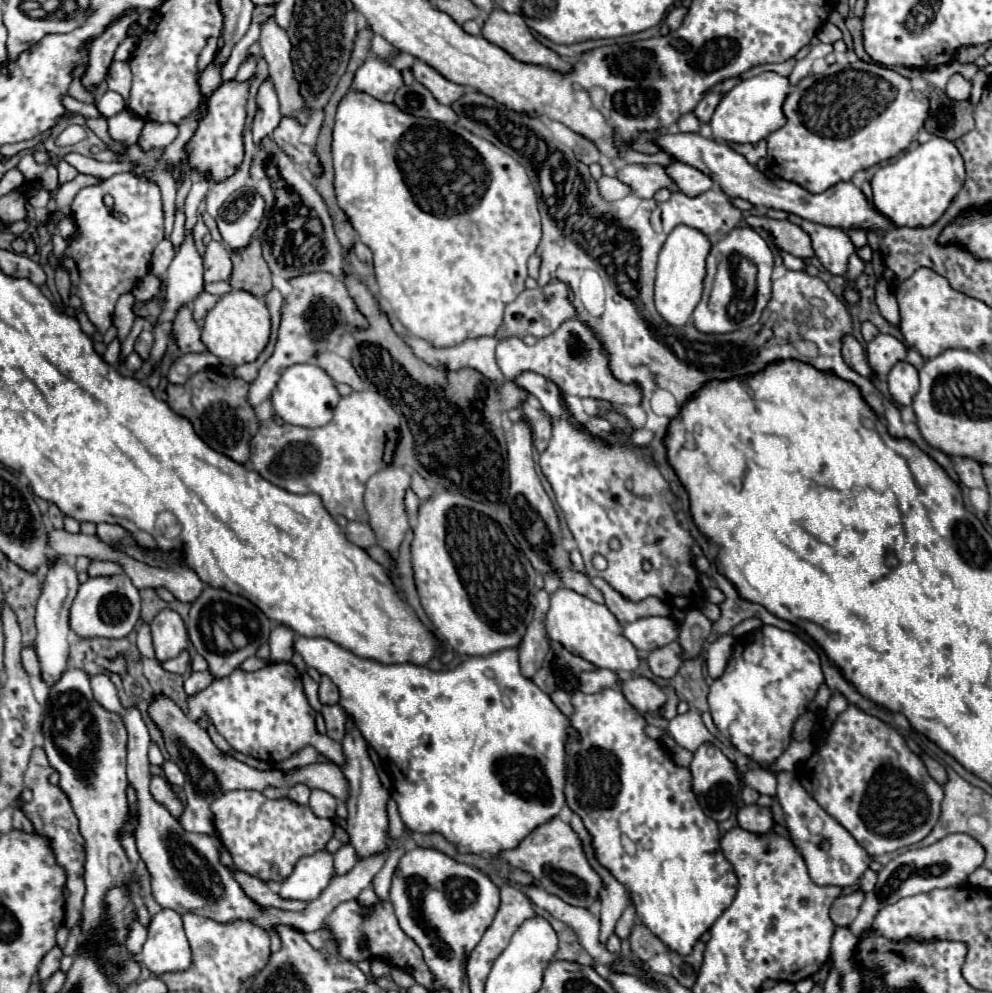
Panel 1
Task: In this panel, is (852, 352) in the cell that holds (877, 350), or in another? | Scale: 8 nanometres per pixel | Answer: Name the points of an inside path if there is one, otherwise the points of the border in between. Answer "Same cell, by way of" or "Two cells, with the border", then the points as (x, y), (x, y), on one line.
Two cells, with the border (865, 349), (866, 359), (868, 360), (868, 365), (872, 368), (873, 375)

